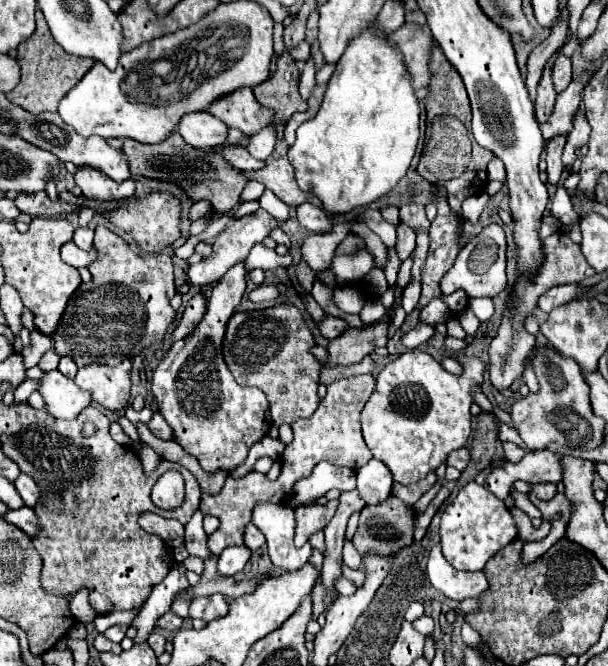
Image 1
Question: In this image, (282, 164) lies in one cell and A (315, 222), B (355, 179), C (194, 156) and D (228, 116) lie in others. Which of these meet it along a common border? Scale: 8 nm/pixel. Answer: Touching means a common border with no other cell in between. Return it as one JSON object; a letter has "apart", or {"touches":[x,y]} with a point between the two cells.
{"A":{"touches":[310,203]},"B":{"touches":[298,184]},"C":{"touches":[246,175]},"D":"apart"}

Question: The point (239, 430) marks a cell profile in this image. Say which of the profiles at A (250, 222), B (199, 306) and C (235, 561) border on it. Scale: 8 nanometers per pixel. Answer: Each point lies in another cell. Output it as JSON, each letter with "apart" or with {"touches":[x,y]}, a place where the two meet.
{"A":{"touches":[227,271]},"B":{"touches":[195,327]},"C":"apart"}

